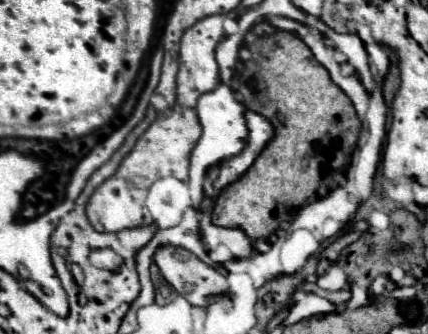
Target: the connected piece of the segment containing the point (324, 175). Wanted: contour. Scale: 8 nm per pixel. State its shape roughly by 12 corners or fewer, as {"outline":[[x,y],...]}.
{"outline":[[295,33],[253,43],[237,95],[275,127],[213,223],[269,237],[327,187],[361,121]]}

